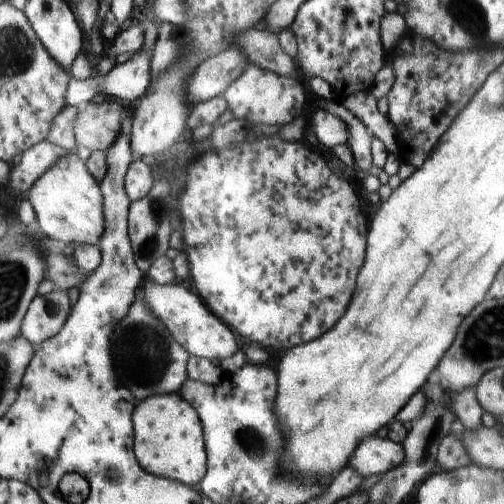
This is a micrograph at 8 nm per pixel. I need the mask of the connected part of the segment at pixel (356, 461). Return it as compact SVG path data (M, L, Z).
M365 438L357 446L353 460L349 460L349 468L355 468L363 478L367 476L383 476L391 468L397 468L405 460L405 450L401 444L393 444L385 438Z

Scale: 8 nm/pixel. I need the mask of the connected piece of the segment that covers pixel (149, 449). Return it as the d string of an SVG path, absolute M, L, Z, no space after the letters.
M179 394L149 396L137 402L133 410L133 454L139 466L153 476L169 478L185 486L195 486L205 474L205 442L203 426L199 424L197 410Z

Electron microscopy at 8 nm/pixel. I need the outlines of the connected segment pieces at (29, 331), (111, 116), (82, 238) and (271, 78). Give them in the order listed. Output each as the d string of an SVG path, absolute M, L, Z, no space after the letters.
M55 290L51 294L37 296L37 300L33 300L29 308L29 314L25 316L23 336L35 346L45 344L47 340L55 338L65 326L69 312L69 298L65 292Z
M103 98L101 104L85 104L75 120L75 144L91 152L109 152L121 132L131 126L133 106Z
M67 154L33 186L29 192L29 202L37 214L37 228L45 232L51 240L61 242L61 246L97 246L105 232L105 206L99 182L91 176L87 166L77 158L77 154Z
M255 64L245 66L243 74L237 76L237 80L233 80L233 84L223 92L223 98L233 114L233 120L239 122L249 122L255 126L275 126L281 124L285 126L287 122L293 122L297 116L301 116L305 112L305 94L303 94L303 80L301 78L287 78L287 76L279 76L275 72L263 70Z

